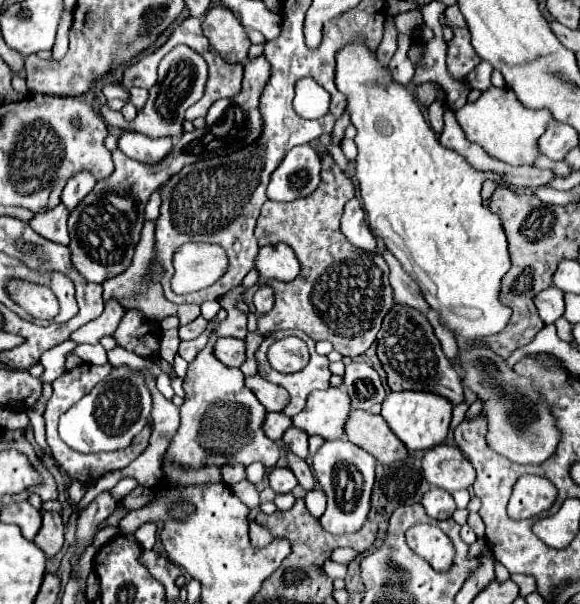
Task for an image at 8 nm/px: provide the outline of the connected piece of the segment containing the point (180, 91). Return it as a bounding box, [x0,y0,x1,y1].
[99,50,206,138]

